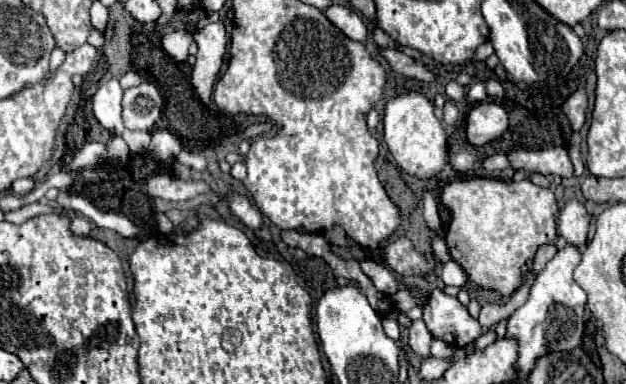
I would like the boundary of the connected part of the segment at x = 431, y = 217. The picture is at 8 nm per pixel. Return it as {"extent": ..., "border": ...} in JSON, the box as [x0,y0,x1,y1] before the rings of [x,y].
{"extent":[423,190,441,234],"border":[[[423,190],[423,220],[425,220],[425,226],[431,230],[431,234],[435,234],[441,226],[441,220],[437,214],[437,200],[429,190]]]}

